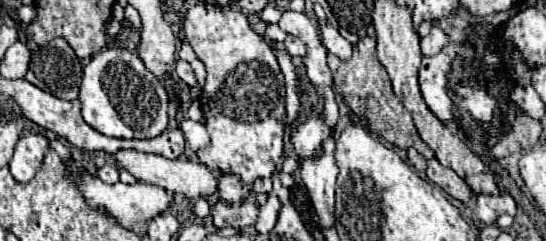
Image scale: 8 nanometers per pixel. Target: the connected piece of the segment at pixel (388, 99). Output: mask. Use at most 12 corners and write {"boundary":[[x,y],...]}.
{"boundary":[[359,40],[349,62],[329,54],[335,92],[397,148],[435,152],[393,94],[375,54]]}

